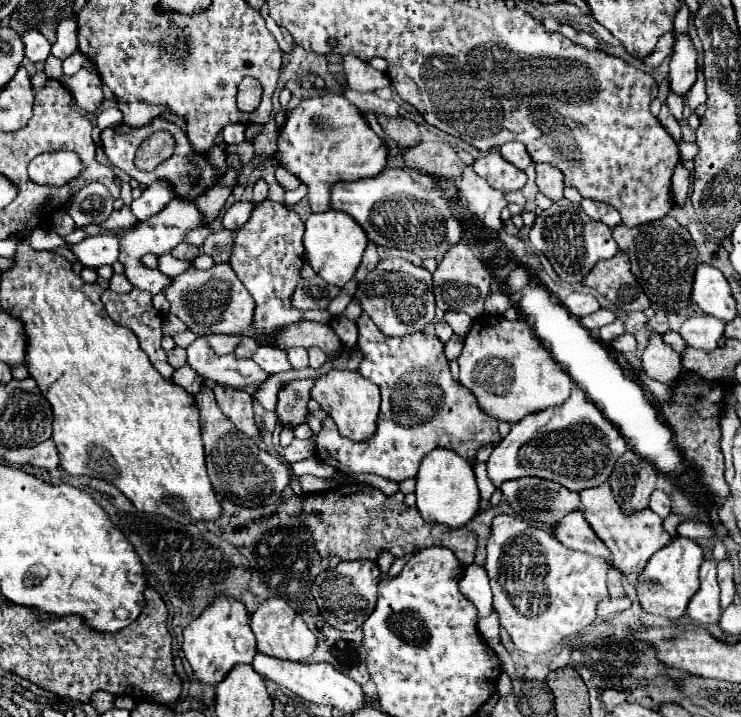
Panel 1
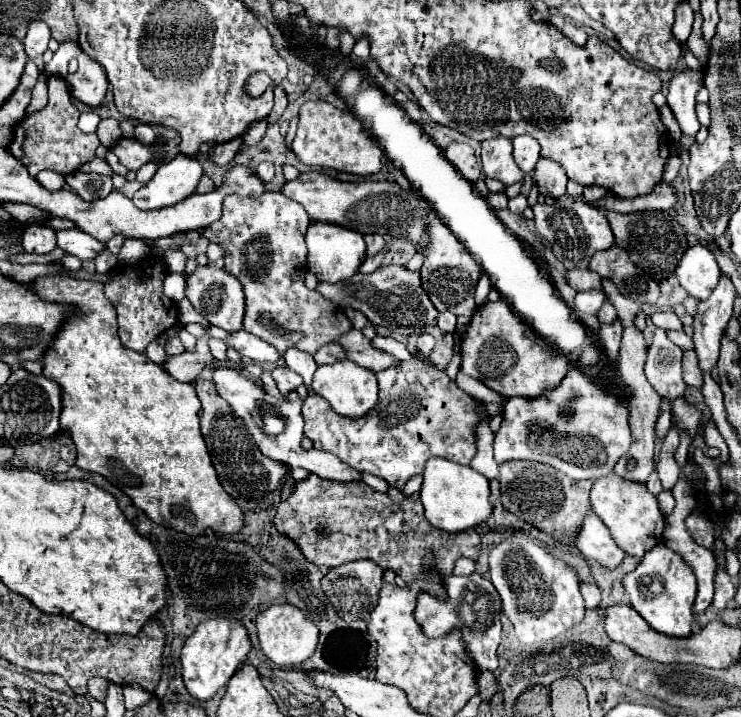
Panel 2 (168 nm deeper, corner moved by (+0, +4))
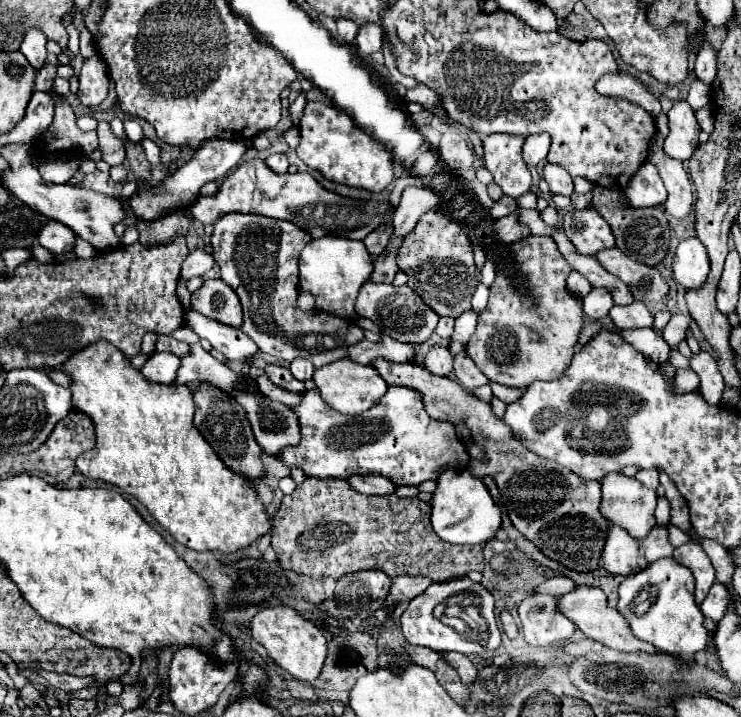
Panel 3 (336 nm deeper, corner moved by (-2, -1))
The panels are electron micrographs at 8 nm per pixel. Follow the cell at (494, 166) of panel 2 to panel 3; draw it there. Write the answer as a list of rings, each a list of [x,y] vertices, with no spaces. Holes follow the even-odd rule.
[[[487,135],[487,137],[483,137],[483,159],[485,159],[483,167],[495,177],[495,183],[503,189],[503,193],[513,199],[529,193],[529,189],[531,189],[531,173],[521,159],[521,145],[523,145],[523,137],[519,137],[519,135]]]

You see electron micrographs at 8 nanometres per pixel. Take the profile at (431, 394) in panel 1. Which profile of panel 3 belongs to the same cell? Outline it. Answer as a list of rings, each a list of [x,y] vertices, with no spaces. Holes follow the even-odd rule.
[[[391,385],[383,399],[371,407],[363,415],[343,415],[331,409],[319,395],[317,389],[309,389],[301,401],[301,405],[293,407],[299,415],[299,423],[303,427],[303,439],[297,447],[287,447],[279,459],[291,467],[301,467],[305,475],[315,477],[331,477],[331,479],[347,479],[351,475],[381,475],[391,479],[395,485],[421,485],[427,479],[437,479],[441,471],[447,467],[465,469],[469,463],[469,455],[465,445],[459,441],[455,425],[449,421],[435,421],[425,411],[425,403],[419,391],[403,385]]]

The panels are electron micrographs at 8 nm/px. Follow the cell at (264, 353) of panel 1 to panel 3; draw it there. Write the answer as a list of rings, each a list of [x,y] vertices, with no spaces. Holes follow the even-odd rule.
[[[193,309],[185,311],[185,325],[193,329],[201,339],[207,339],[213,349],[223,353],[229,361],[247,361],[259,351],[255,341],[251,341],[251,337],[241,329],[223,327],[223,323],[215,323],[213,319],[207,319]]]

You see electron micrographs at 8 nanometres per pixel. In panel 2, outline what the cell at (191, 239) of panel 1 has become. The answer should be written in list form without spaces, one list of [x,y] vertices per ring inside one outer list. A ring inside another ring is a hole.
[[[277,192],[257,198],[229,194],[223,204],[221,220],[205,228],[203,235],[222,247],[227,264],[235,262],[225,270],[241,282],[245,292],[243,328],[271,344],[281,356],[287,348],[315,354],[321,346],[347,334],[353,326],[345,312],[303,284],[307,272],[305,230],[311,224],[305,208]]]

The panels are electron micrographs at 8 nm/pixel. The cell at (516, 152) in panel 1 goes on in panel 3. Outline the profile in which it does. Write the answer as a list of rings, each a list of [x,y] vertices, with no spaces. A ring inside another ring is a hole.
[[[541,133],[541,135],[531,135],[525,139],[523,143],[523,161],[527,163],[527,167],[537,167],[549,151],[549,135]]]

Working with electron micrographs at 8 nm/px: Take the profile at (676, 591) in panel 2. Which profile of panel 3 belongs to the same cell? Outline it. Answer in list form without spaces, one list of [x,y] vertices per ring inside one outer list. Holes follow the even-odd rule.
[[[671,557],[657,559],[645,569],[629,575],[619,585],[617,609],[631,623],[635,637],[655,645],[661,653],[675,655],[685,663],[707,645],[707,629],[703,627],[703,613],[695,603],[695,581],[687,567],[675,563]]]

